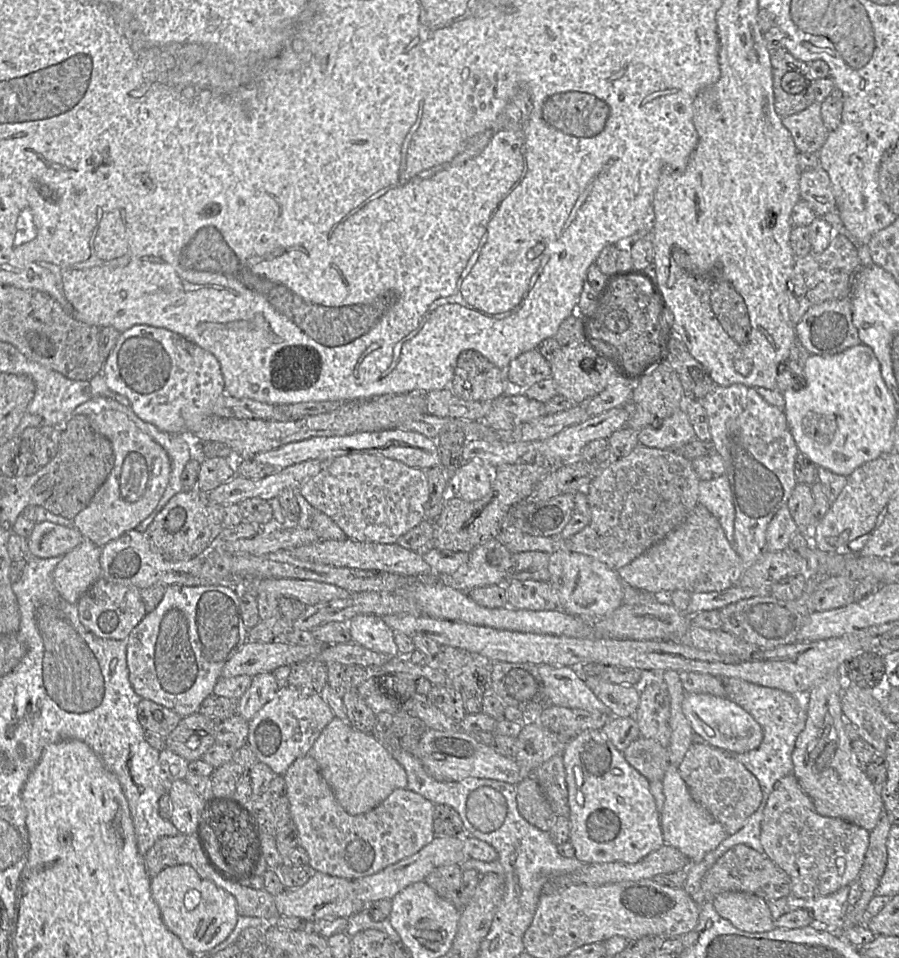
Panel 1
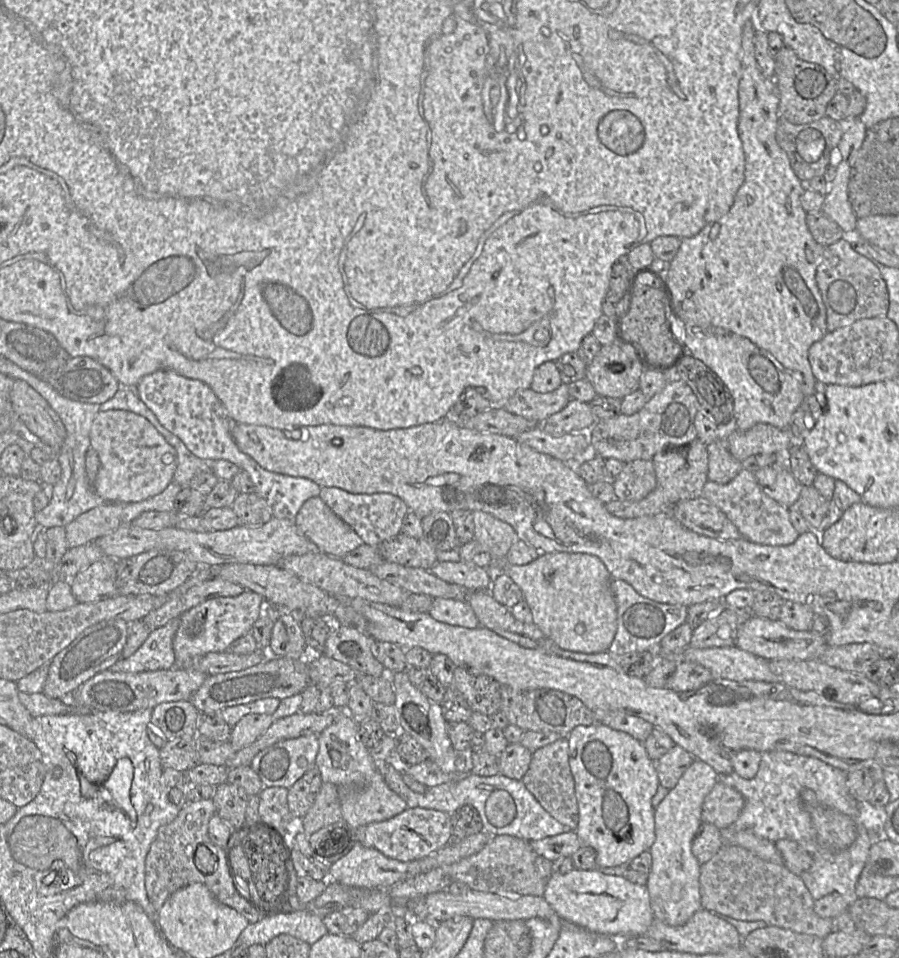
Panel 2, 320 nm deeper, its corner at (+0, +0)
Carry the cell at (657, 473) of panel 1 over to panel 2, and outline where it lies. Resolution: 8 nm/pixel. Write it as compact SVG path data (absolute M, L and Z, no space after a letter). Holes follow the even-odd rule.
M652 460L628 462L612 480L616 500L640 501L656 487L656 473Z

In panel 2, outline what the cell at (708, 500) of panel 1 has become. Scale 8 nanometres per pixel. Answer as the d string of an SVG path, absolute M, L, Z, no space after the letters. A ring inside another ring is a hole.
M715 439L707 445L708 481L727 484L742 470L742 464L727 448L726 439Z

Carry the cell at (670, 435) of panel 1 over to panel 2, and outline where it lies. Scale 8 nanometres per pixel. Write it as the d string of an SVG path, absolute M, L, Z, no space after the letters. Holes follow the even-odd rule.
M696 438L689 444L679 447L680 448L674 452L665 452L663 450L652 458L657 483L651 493L644 499L635 502L613 500L605 504L607 511L622 519L669 514L671 508L678 502L700 497L708 481L707 445Z

